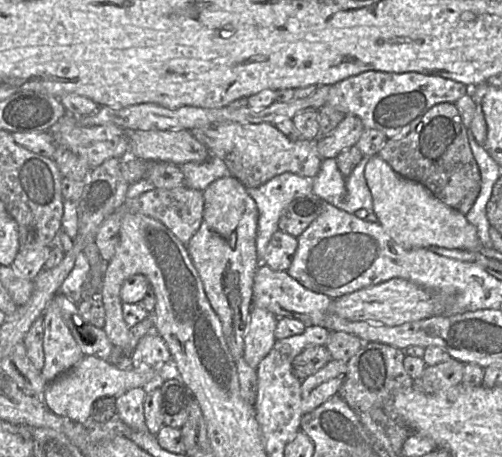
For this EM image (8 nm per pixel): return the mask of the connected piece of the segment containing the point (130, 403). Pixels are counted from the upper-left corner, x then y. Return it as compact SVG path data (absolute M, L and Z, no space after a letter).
M133 388L116 397L117 419L138 432L149 432L144 416L145 388Z

